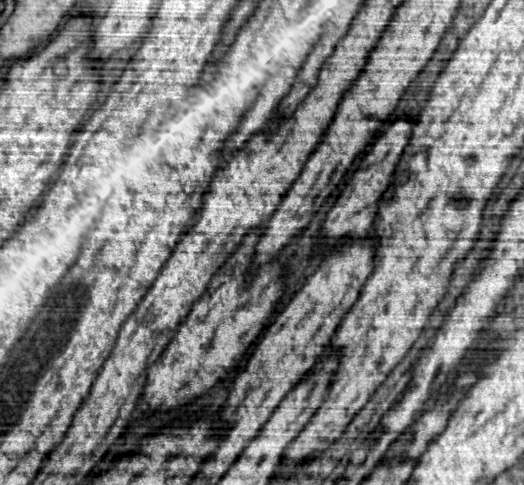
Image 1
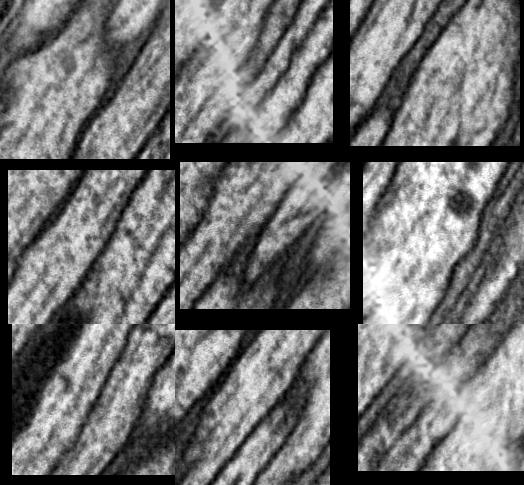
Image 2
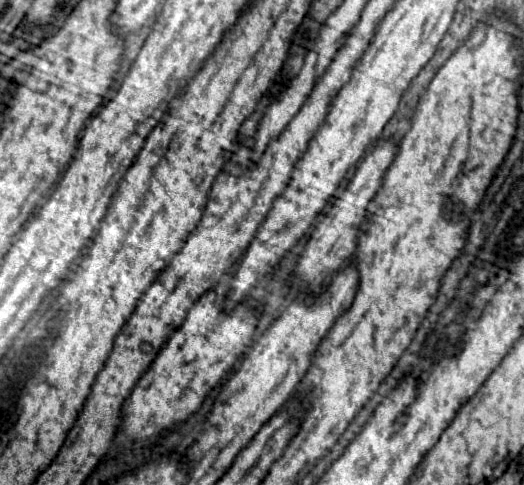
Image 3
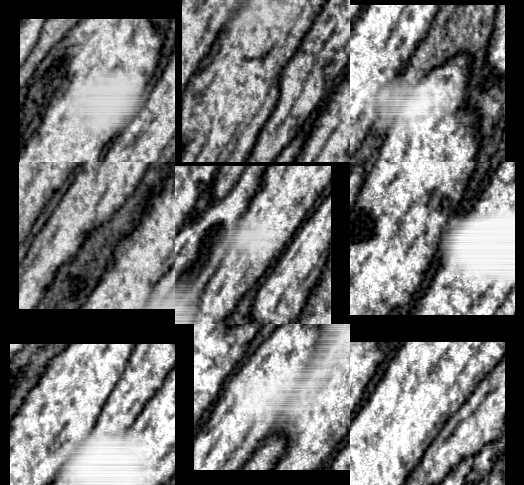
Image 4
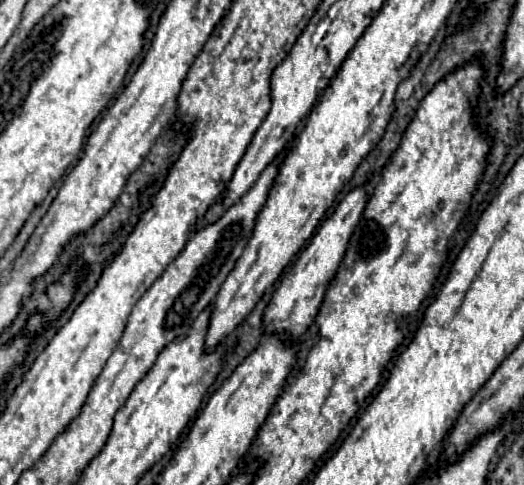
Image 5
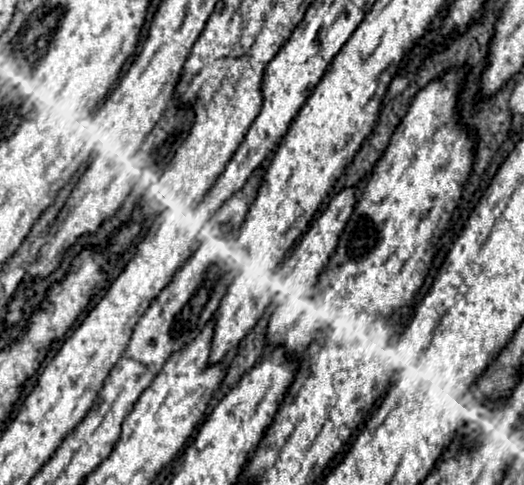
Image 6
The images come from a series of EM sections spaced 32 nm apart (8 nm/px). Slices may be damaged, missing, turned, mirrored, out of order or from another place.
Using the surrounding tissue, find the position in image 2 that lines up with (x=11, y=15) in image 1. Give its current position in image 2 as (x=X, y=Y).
(x=18, y=9)

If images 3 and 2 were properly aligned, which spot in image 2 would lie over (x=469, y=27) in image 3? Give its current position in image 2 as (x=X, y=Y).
(x=460, y=5)

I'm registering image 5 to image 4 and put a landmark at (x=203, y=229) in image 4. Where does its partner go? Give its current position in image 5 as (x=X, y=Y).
(x=222, y=225)

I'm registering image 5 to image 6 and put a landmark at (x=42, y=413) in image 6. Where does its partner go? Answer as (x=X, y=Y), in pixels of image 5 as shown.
(x=34, y=407)

